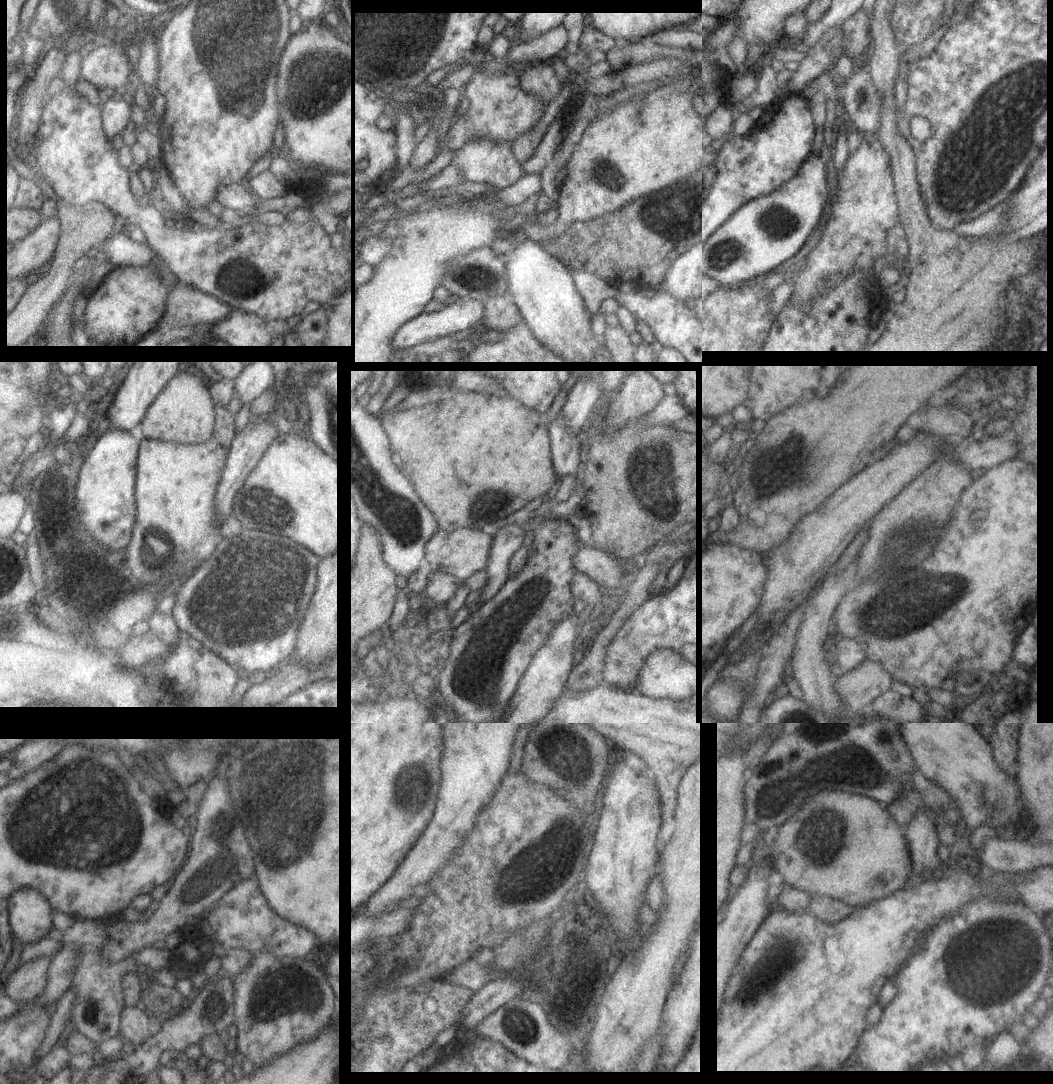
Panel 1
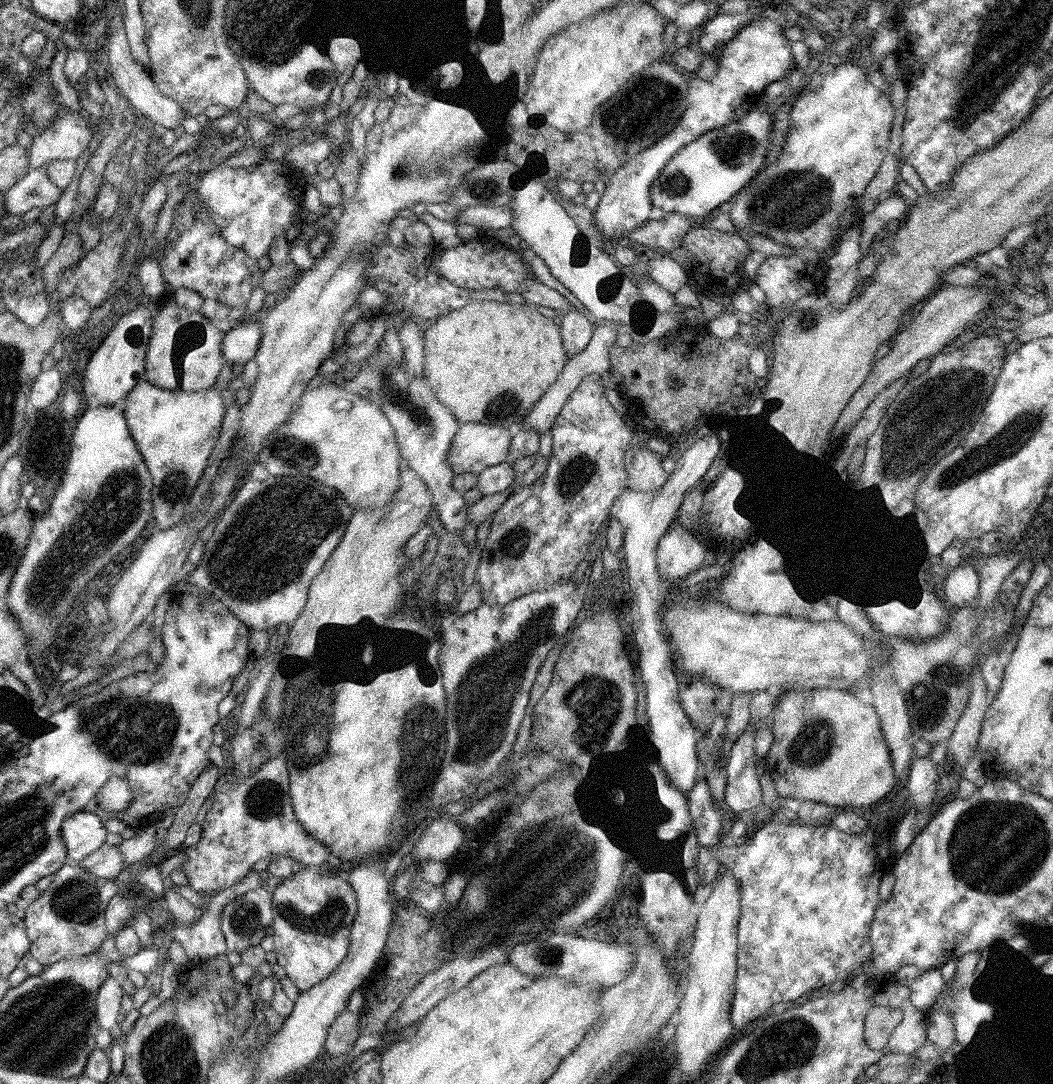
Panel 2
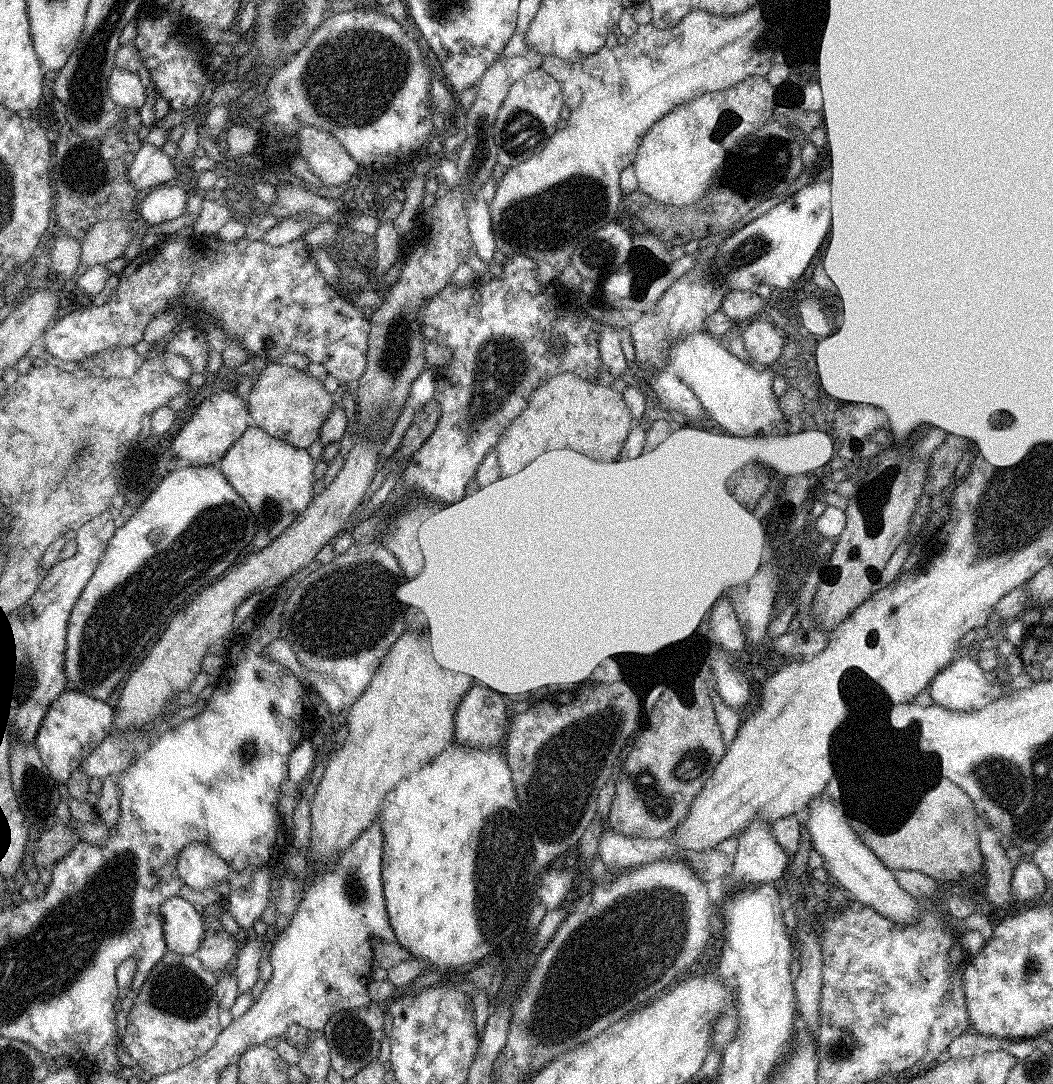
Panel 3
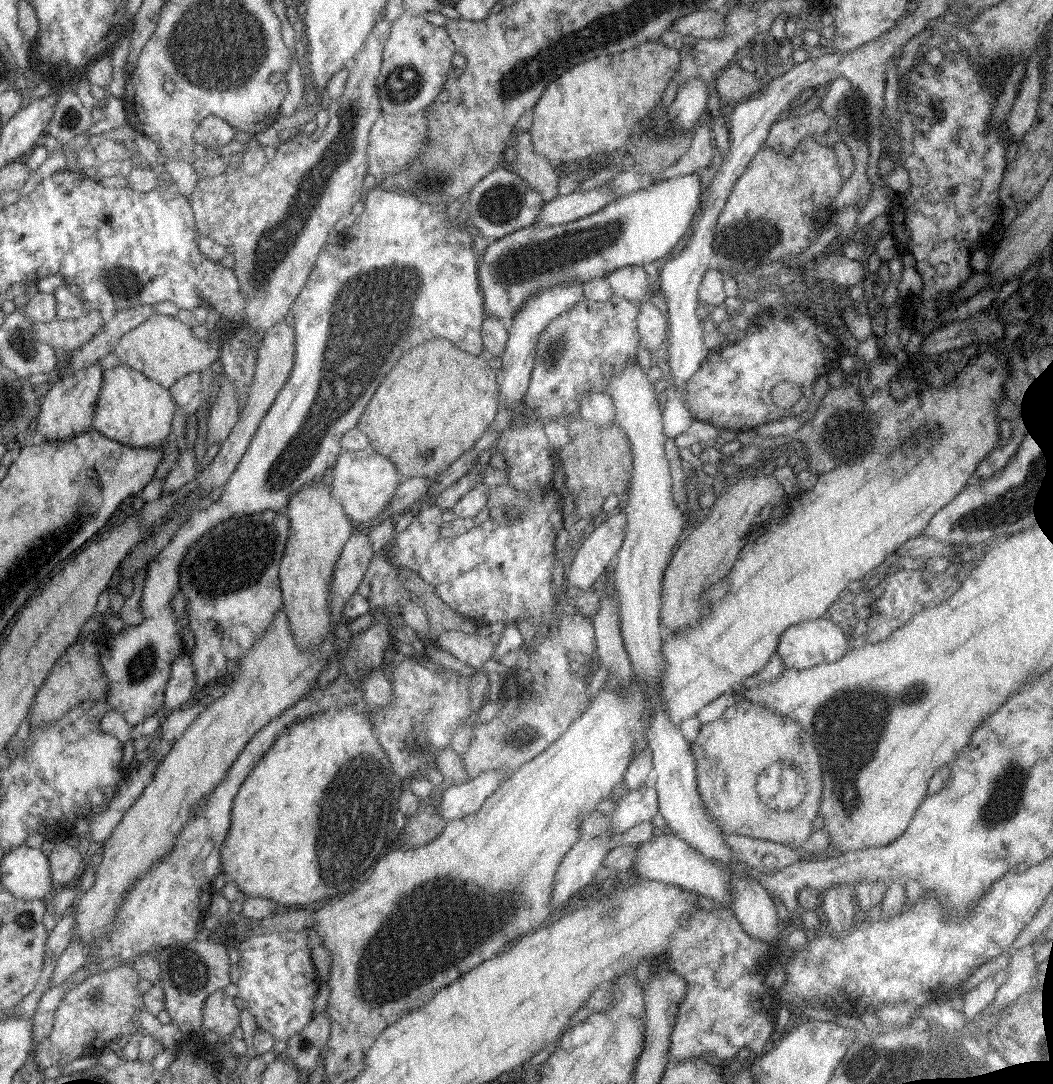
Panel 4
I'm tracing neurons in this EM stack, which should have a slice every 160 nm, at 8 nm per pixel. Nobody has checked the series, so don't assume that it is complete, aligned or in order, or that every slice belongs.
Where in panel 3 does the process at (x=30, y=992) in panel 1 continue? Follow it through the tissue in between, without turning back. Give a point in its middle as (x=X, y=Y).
(x=219, y=947)

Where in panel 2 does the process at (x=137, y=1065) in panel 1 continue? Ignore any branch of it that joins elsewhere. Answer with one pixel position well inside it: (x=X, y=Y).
(x=244, y=924)

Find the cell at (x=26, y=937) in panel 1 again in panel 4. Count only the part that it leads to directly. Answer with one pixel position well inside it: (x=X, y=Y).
(x=25, y=871)

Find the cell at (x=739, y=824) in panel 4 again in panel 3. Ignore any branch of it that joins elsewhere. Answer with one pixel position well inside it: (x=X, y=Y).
(x=918, y=820)

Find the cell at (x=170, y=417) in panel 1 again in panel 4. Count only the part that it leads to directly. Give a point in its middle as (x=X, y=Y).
(x=163, y=349)

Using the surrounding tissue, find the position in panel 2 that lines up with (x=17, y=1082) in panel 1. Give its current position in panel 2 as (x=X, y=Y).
(x=61, y=964)

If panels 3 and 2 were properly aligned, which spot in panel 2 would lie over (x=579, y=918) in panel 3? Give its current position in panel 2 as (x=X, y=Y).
(x=491, y=842)

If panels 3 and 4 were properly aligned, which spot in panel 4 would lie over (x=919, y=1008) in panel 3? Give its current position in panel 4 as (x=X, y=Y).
(x=751, y=988)

